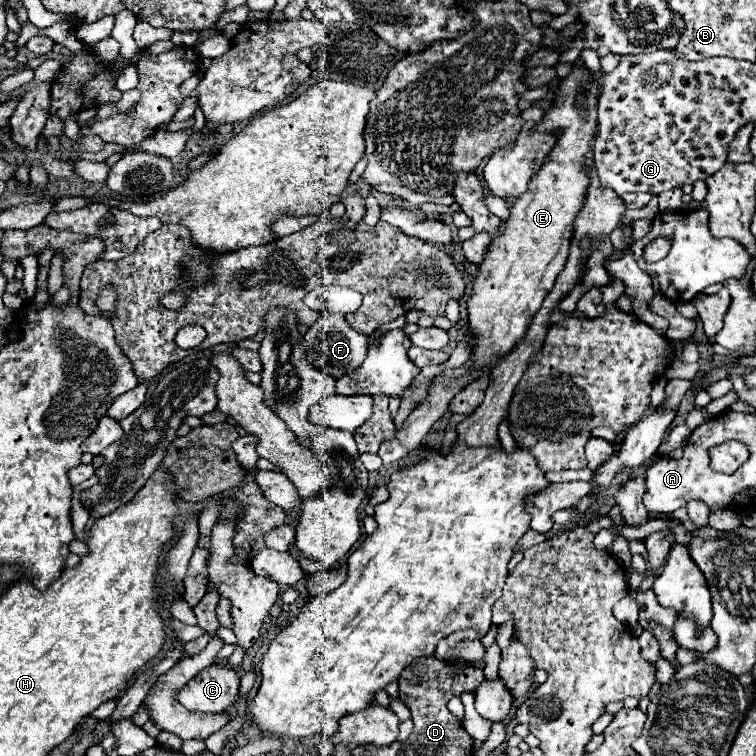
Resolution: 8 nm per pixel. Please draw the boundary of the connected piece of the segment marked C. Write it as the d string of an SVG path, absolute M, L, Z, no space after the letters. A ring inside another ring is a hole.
M211 664L189 680L177 700L189 712L217 714L237 700L239 674L225 664Z

